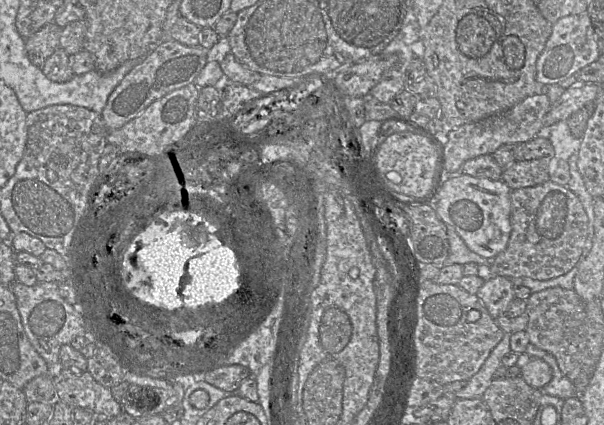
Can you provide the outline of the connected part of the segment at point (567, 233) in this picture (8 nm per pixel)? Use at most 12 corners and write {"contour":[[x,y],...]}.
{"contour":[[550,180],[511,191],[486,275],[549,280],[578,264],[588,217]]}

